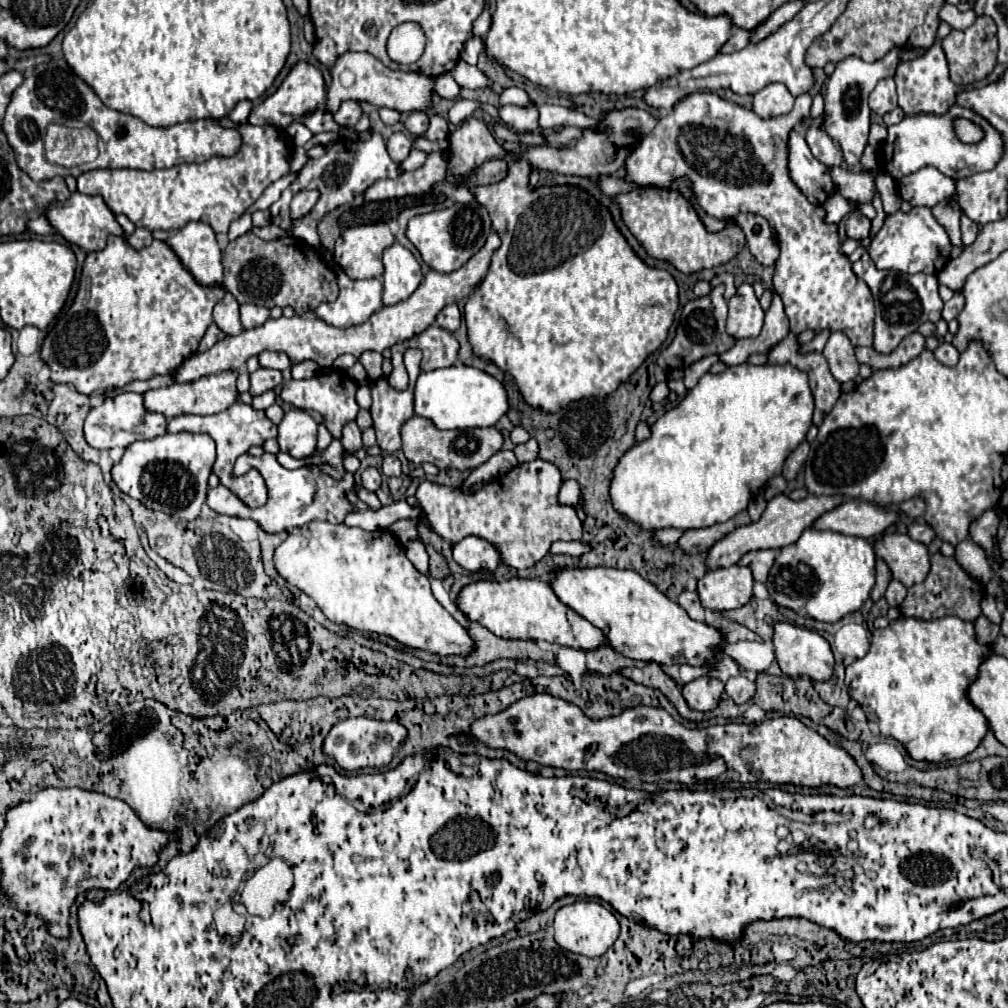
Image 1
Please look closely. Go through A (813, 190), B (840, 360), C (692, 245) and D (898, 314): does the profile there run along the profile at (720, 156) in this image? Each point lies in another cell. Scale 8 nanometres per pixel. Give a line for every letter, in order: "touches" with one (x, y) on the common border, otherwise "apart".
A: touches (791, 177)
B: touches (846, 335)
C: touches (654, 186)
D: touches (872, 297)

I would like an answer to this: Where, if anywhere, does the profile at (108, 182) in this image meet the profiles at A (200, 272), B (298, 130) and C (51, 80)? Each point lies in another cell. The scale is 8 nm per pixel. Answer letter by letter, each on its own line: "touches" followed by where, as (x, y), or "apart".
A: touches (197, 221)
B: touches (288, 138)
C: touches (170, 166)

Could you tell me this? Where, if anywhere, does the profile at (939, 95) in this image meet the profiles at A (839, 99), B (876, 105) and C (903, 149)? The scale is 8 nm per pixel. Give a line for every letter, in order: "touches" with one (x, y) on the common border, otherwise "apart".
A: touches (895, 69)
B: touches (896, 91)
C: touches (931, 113)

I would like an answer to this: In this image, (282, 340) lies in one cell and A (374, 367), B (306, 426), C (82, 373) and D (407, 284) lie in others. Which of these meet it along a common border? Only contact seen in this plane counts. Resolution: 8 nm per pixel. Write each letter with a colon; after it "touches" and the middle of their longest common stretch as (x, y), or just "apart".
A: touches (369, 350)
B: apart
C: touches (184, 360)
D: touches (408, 296)

